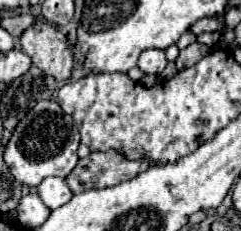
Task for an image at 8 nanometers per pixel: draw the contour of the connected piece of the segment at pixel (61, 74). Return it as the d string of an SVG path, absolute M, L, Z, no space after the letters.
M35 22L25 34L21 34L21 50L31 56L33 64L55 80L69 80L75 66L69 40L55 26L47 22Z

